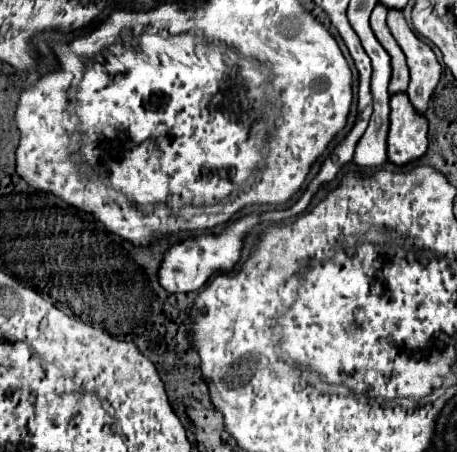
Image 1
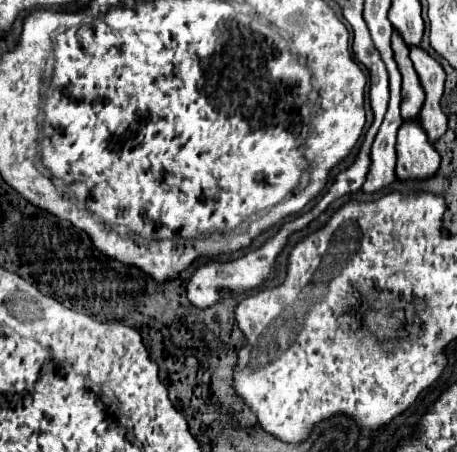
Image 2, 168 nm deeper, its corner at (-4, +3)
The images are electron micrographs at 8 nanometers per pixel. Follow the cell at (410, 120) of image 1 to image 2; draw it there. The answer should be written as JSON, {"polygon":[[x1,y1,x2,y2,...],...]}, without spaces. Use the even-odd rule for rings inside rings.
{"polygon":[[404,121,396,143,398,163,396,175,400,181,424,181,436,175,440,167,440,155,430,145,424,129,412,121]]}

